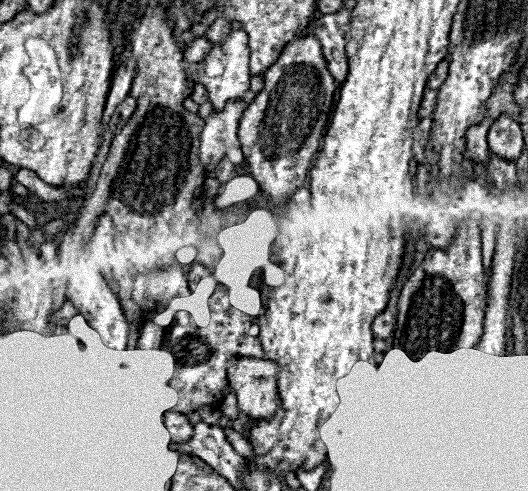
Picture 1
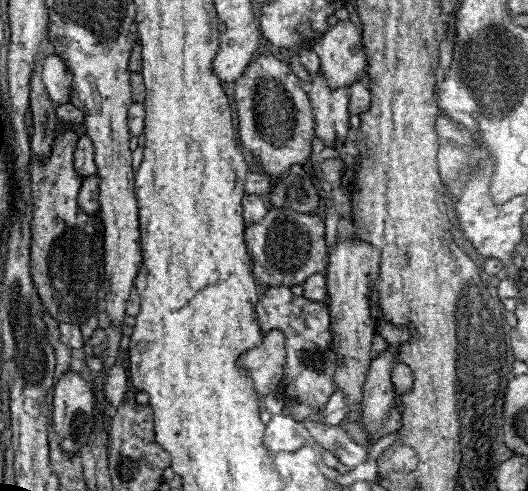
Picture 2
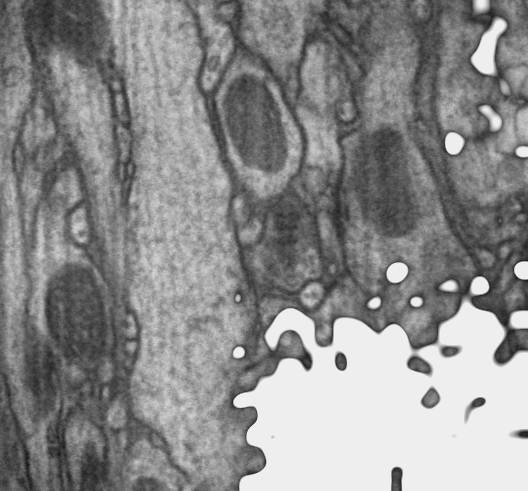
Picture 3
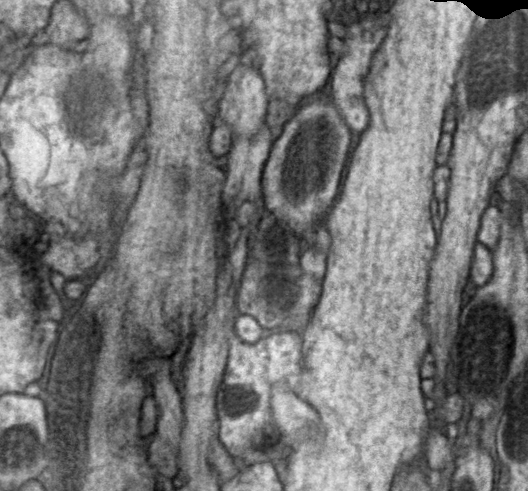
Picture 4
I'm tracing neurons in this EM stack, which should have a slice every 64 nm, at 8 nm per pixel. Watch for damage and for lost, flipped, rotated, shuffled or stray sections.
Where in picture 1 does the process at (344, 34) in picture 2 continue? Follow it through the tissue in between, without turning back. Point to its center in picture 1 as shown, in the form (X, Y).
(224, 74)

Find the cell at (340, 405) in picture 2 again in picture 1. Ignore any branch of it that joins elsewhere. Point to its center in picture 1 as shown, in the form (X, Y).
(178, 431)

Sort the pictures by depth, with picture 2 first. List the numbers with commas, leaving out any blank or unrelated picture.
2, 4, 3, 1

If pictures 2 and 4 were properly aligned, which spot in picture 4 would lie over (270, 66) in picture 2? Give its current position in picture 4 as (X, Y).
(314, 114)

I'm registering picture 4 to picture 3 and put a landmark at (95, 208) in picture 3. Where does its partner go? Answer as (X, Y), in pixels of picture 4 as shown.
(467, 248)

